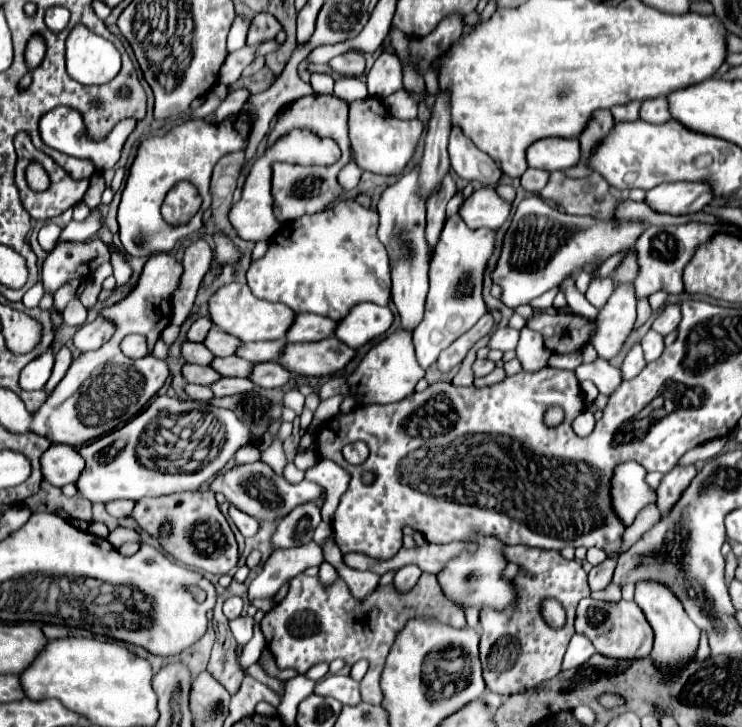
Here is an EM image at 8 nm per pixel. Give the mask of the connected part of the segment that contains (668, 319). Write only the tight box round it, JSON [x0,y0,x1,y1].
[653,305,681,337]

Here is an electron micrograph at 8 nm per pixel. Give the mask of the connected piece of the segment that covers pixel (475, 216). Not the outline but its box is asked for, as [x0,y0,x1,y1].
[459,187,511,229]

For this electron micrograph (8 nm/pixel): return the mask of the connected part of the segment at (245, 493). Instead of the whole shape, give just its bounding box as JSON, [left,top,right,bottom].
[209,461,323,521]

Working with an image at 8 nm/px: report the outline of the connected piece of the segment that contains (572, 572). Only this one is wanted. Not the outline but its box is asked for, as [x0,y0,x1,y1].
[481,545,591,697]

